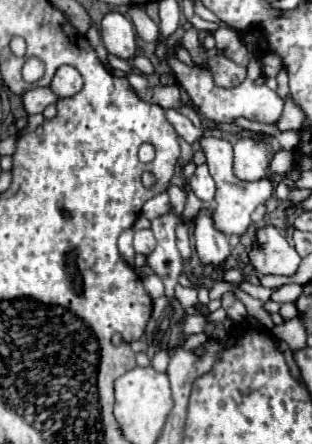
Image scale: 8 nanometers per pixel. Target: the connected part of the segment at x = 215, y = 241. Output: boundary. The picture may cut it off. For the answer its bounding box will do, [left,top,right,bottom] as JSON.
[193,209,231,267]

